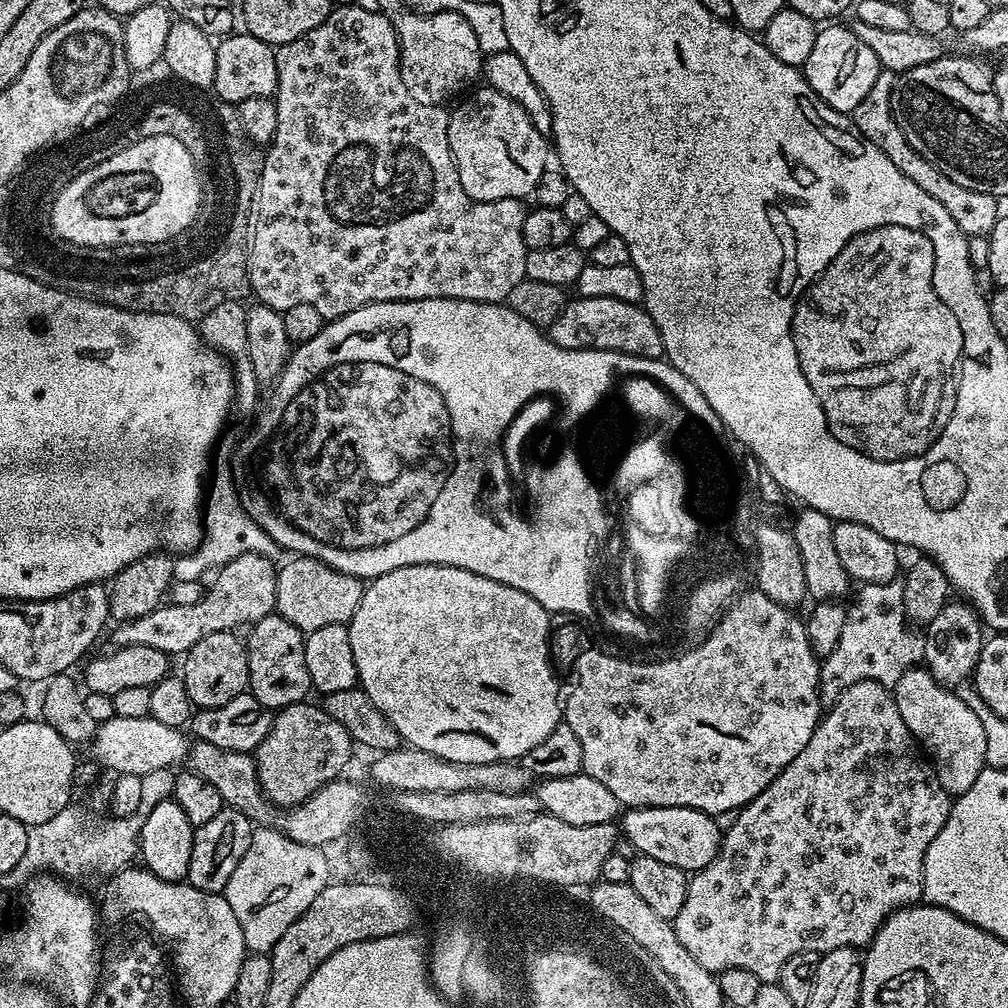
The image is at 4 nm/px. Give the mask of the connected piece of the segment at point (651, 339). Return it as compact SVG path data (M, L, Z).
M580 296L565 303L562 314L546 331L553 342L563 348L601 348L625 352L631 356L641 356L658 360L664 356L662 334L650 318L650 314L640 304L622 302L618 298L586 298Z

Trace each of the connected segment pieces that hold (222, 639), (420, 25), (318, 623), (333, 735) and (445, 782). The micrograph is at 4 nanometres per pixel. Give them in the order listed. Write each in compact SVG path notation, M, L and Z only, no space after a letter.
M233 631L215 632L214 634L207 635L206 638L202 638L202 641L196 643L195 646L193 646L187 653L185 653L185 656L183 657L184 666L182 670L180 670L180 677L184 685L186 686L186 692L190 696L193 707L196 707L197 709L217 708L218 706L225 705L226 702L232 701L233 698L238 695L238 693L243 692L247 689L249 672L247 645L241 639L239 641L235 636L237 635Z
M399 10L391 15L399 42L400 73L407 93L422 105L443 105L445 101L466 87L483 69L484 53L478 46L477 35L460 14L418 15Z
M296 554L288 559L292 560L281 563L276 573L275 611L278 615L305 634L322 630L322 626L347 625L354 618L354 610L358 610L358 602L362 602L365 581L342 574L342 570L334 570L312 556Z
M301 702L281 708L275 713L270 734L266 734L266 738L254 753L260 789L273 804L285 810L295 808L297 804L309 800L315 792L319 792L322 785L330 783L343 773L340 771L347 766L348 759L352 756L352 748L354 749L354 741L346 726L334 722L334 718L330 718L330 714L326 714L323 707L316 705L315 708L312 702Z
M401 746L392 752L381 752L372 764L372 776L384 788L397 792L457 792L458 790L494 790L502 794L524 794L533 787L532 771L520 762L501 762L499 764L459 764L426 754L426 750Z

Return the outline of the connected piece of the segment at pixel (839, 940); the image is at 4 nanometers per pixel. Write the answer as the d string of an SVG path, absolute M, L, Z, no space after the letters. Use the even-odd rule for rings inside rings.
M863 680L850 686L821 715L820 725L810 734L810 742L802 749L802 754L758 794L758 798L745 804L735 813L733 822L723 833L720 849L716 860L710 862L700 872L691 873L686 890L686 902L682 902L682 910L678 910L674 927L678 934L678 942L690 950L694 962L713 974L719 974L728 968L750 970L760 980L761 984L775 984L780 979L782 966L790 962L794 954L803 952L826 953L839 948L863 949L871 944L876 937L876 931L884 919L899 908L907 908L919 901L924 894L924 859L926 850L930 850L930 842L934 842L938 830L946 822L952 809L953 797L938 782L936 771L931 763L922 755L921 749L912 739L906 722L902 722L902 714L898 714L895 695L885 685L873 680Z

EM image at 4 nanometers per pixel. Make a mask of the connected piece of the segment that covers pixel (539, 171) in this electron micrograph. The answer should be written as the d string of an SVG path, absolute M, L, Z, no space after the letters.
M487 86L481 88L472 94L467 93L467 98L449 113L447 137L459 181L473 203L500 204L506 200L527 199L535 193L537 182L549 165L549 141L534 129L526 112L508 95Z

